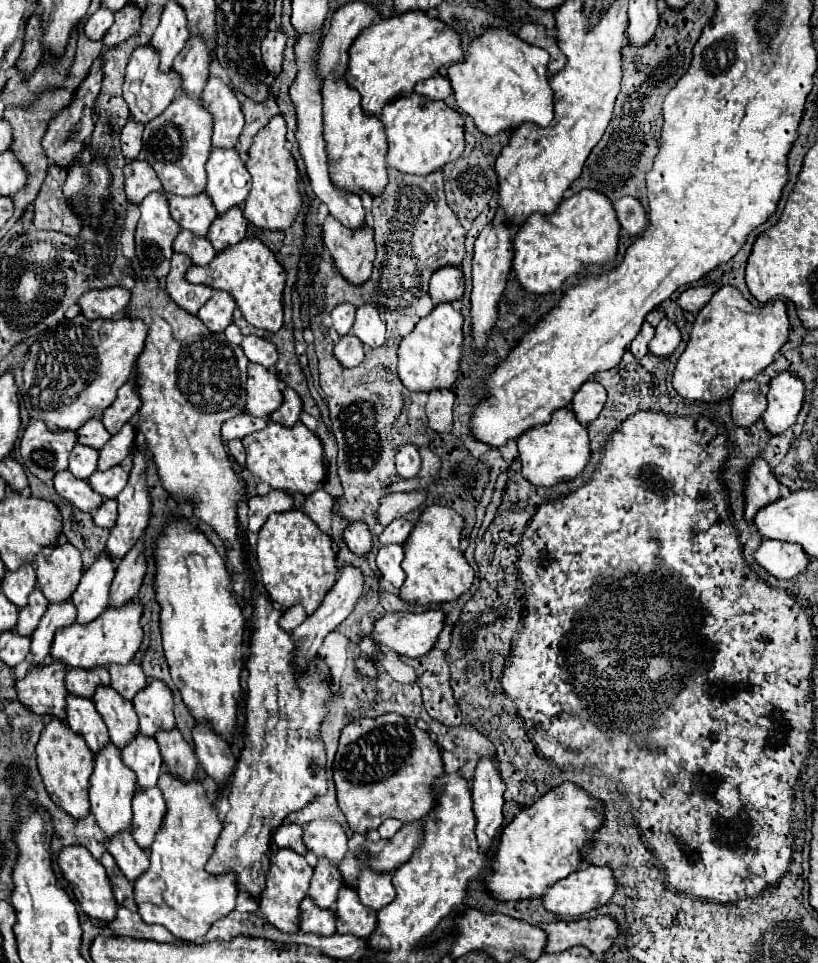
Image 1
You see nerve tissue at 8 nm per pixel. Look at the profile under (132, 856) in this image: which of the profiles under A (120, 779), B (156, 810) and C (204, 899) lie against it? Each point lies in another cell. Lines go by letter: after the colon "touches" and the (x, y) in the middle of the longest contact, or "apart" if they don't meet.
A: touches (117, 832)
B: touches (136, 841)
C: touches (146, 869)

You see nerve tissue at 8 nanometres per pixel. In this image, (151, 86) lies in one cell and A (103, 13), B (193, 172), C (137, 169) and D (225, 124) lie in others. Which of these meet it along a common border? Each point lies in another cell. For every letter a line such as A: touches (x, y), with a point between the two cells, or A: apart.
A: apart
B: touches (164, 109)
C: apart
D: apart

